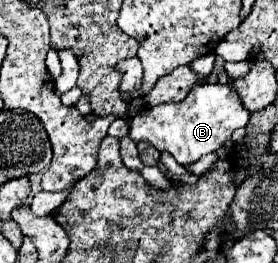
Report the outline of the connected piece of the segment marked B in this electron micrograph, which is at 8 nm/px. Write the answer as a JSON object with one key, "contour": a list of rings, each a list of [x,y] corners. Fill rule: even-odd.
{"contour":[[[215,54],[201,56],[191,62],[191,70],[197,72],[199,80],[189,90],[187,98],[181,102],[167,102],[151,108],[143,108],[131,118],[129,138],[139,144],[147,142],[159,152],[169,152],[179,164],[193,164],[205,154],[217,152],[237,128],[243,128],[249,122],[249,112],[243,108],[237,90],[231,84],[211,84],[207,82],[209,72],[213,70]]]}

